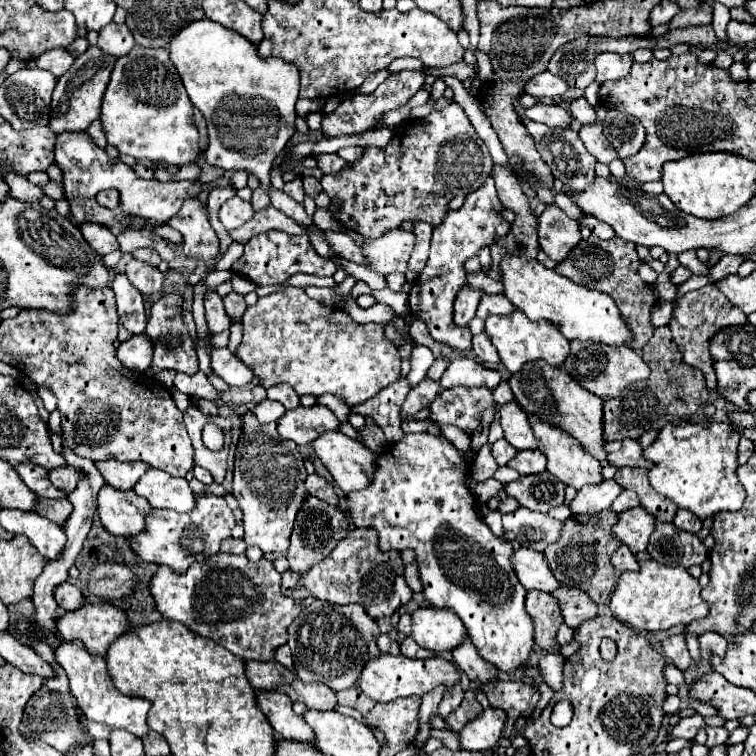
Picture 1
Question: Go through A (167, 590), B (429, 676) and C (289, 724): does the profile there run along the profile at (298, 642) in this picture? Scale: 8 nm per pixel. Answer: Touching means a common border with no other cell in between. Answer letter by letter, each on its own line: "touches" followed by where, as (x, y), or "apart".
A: touches (291, 624)
B: touches (365, 667)
C: apart

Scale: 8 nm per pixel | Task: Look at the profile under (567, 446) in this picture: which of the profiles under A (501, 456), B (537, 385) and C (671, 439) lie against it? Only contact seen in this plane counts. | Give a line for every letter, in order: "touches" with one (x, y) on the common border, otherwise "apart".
A: apart
B: touches (567, 435)
C: apart

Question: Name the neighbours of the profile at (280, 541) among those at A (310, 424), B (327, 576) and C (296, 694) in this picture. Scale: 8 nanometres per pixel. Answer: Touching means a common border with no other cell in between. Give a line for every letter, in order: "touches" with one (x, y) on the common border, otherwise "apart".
A: touches (282, 437)
B: apart
C: apart

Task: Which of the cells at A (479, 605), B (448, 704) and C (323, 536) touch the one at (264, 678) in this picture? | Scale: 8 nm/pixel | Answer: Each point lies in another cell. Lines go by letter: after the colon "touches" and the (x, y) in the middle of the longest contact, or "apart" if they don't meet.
A: apart
B: apart
C: apart

